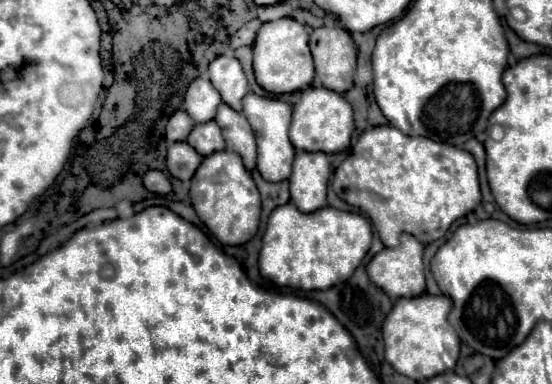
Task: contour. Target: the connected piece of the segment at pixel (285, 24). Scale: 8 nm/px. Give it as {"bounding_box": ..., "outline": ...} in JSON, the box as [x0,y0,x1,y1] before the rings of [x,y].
{"bounding_box":[254,17,314,93],"outline":[[[282,17],[276,21],[262,23],[254,41],[254,75],[262,89],[268,93],[292,93],[312,85],[314,63],[308,49],[310,29],[292,17]]]}

